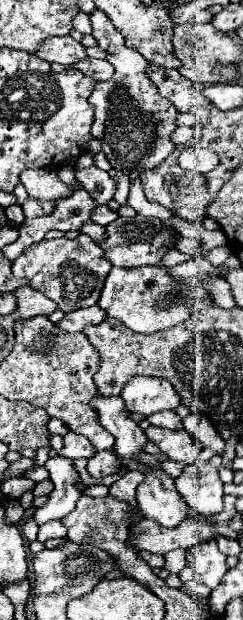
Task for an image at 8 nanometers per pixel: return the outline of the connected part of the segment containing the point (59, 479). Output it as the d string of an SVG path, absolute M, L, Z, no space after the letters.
M58 455L54 459L48 459L44 467L50 471L50 481L54 483L54 491L50 493L48 503L44 507L36 509L36 513L34 513L34 521L38 525L48 523L52 519L66 517L74 509L78 497L82 495L82 491L78 487L80 475L74 467L74 459Z

